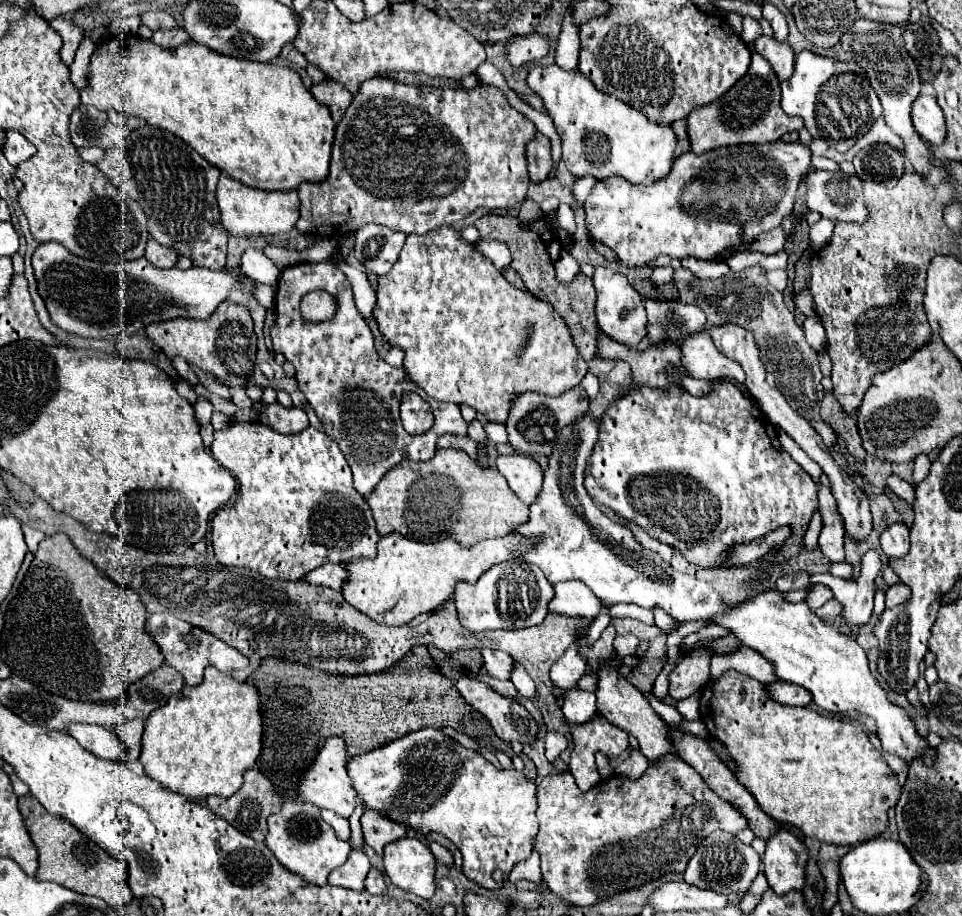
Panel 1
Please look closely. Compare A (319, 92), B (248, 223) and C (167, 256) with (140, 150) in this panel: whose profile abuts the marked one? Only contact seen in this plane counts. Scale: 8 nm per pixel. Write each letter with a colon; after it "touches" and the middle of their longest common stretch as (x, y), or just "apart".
A: apart
B: touches (218, 207)
C: touches (165, 245)

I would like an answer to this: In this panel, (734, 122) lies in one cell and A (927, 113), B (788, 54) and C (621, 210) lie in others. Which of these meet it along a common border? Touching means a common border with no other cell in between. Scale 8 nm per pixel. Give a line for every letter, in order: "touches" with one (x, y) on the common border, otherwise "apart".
A: apart
B: touches (767, 61)
C: touches (736, 144)

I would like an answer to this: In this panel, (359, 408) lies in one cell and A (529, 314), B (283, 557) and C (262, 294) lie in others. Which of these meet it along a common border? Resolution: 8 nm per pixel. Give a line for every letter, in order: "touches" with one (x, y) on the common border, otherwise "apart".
A: touches (425, 390)
B: touches (346, 460)
C: touches (274, 296)

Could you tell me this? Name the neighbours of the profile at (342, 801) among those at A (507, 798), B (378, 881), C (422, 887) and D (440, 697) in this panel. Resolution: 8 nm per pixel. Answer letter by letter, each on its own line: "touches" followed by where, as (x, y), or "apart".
A: touches (351, 779)
B: apart
C: apart
D: touches (314, 759)

